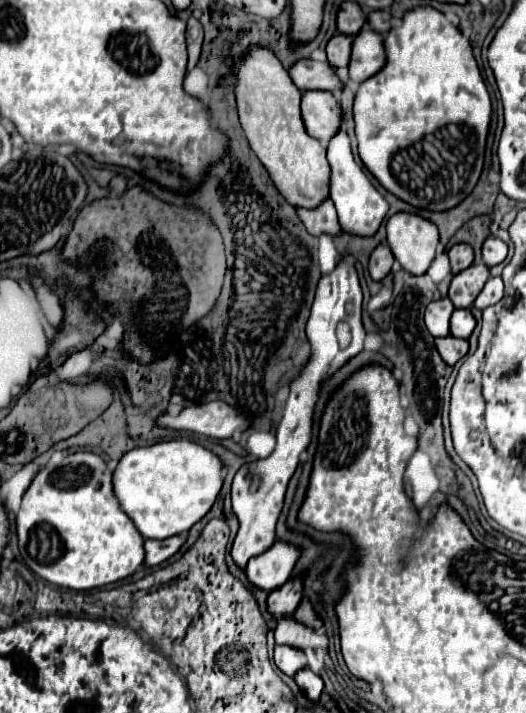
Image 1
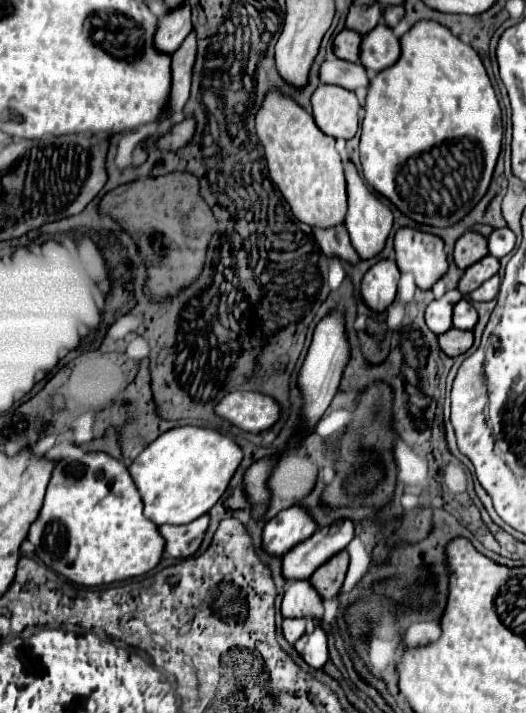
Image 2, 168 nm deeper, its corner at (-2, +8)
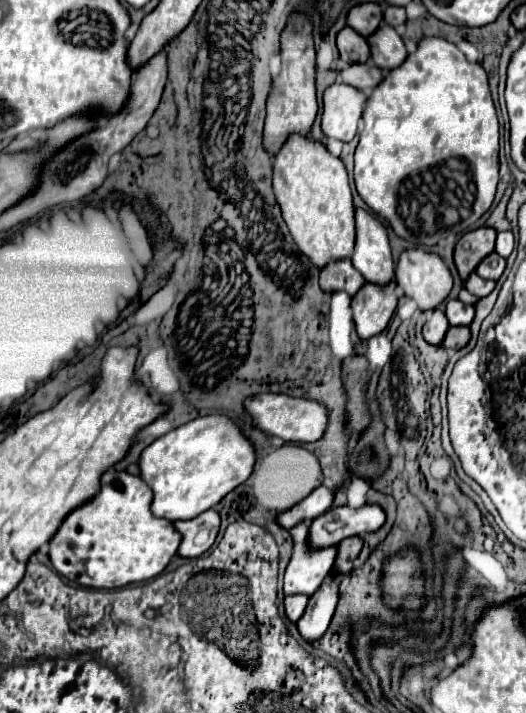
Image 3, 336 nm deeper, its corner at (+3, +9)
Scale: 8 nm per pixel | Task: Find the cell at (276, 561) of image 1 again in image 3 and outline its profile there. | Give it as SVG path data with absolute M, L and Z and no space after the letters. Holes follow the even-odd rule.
M322 484L316 490L312 490L302 502L298 502L296 506L292 506L292 510L282 512L282 516L278 516L278 522L286 530L290 530L300 520L314 520L316 516L320 516L322 512L326 512L326 508L330 508L332 502L334 502L334 490Z

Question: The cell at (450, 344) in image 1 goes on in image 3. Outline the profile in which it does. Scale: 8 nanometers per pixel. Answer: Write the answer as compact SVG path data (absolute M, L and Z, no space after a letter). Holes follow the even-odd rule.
M456 326L456 328L450 328L446 332L446 338L442 342L444 348L454 348L454 350L460 350L468 344L470 340L470 328L468 326Z

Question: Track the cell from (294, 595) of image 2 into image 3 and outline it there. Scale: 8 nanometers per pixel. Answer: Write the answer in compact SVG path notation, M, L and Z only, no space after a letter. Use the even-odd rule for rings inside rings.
M302 520L290 530L294 550L284 574L284 594L312 596L334 566L338 546L312 550L308 546L308 528L310 524Z

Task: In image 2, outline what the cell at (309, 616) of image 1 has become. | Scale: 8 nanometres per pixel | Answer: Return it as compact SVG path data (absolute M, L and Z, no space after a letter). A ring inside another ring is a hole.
M341 551L339 555L333 555L327 563L323 563L323 567L319 567L315 575L309 579L313 589L319 593L323 601L335 597L341 591L345 573L347 573L347 565L349 565L349 555L347 551Z

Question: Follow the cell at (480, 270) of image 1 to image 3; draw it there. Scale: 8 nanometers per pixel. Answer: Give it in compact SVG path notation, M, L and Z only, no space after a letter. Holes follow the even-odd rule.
M492 252L490 256L486 256L486 258L478 264L476 274L480 274L480 276L486 278L486 280L498 280L498 278L502 276L504 268L506 268L506 260L504 260L502 256L498 256L496 252Z

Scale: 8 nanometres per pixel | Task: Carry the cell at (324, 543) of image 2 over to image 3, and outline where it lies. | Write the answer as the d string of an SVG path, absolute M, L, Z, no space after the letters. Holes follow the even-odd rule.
M366 504L362 508L338 506L320 514L310 524L310 546L326 548L342 542L350 536L364 536L376 532L386 520L384 510L378 504Z

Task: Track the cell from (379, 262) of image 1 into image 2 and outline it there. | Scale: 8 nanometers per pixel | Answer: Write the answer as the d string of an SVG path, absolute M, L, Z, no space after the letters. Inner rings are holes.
M381 259L379 263L375 263L363 277L361 295L363 295L365 303L373 311L387 309L395 299L397 281L399 281L399 269L397 269L395 261Z

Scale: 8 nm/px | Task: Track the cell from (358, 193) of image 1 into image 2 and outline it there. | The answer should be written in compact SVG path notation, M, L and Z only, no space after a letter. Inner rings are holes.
M347 157L343 159L343 167L345 167L345 181L347 181L347 215L345 215L345 225L347 231L351 235L351 243L355 247L355 251L359 253L361 259L369 259L373 255L377 255L387 241L387 235L393 227L393 213L391 209L375 195L371 193L371 189L365 185L363 177L359 175L355 163Z

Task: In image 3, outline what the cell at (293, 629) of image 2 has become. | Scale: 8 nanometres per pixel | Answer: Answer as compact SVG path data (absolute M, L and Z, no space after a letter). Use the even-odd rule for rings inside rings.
M290 594L284 598L284 606L286 606L286 616L292 622L298 622L298 618L304 614L308 604L308 596L306 594Z

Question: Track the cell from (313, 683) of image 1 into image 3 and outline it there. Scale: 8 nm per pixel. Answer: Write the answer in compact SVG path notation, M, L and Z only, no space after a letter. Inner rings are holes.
M332 568L330 574L324 578L322 586L310 596L306 612L298 620L298 630L304 640L308 642L318 640L326 632L332 620L332 614L336 610L338 598L340 598L340 582Z

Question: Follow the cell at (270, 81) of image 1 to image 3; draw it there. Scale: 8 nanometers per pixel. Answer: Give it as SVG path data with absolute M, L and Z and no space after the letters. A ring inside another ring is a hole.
M292 134L286 144L278 150L274 156L274 192L276 200L282 208L282 218L286 226L290 228L292 240L298 246L298 252L310 260L310 264L318 266L322 270L330 262L338 260L350 260L354 252L356 242L356 224L354 224L354 204L352 204L352 192L348 184L348 174L340 158L332 156L322 144L318 144L312 138Z

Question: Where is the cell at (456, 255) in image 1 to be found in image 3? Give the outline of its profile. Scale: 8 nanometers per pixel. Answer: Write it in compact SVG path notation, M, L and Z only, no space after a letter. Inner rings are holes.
M482 226L478 230L472 230L468 234L464 234L458 244L456 244L456 252L454 252L454 260L456 260L456 268L460 272L460 278L466 280L470 276L470 272L476 270L476 266L490 254L494 252L494 242L496 242L496 230L490 226Z

